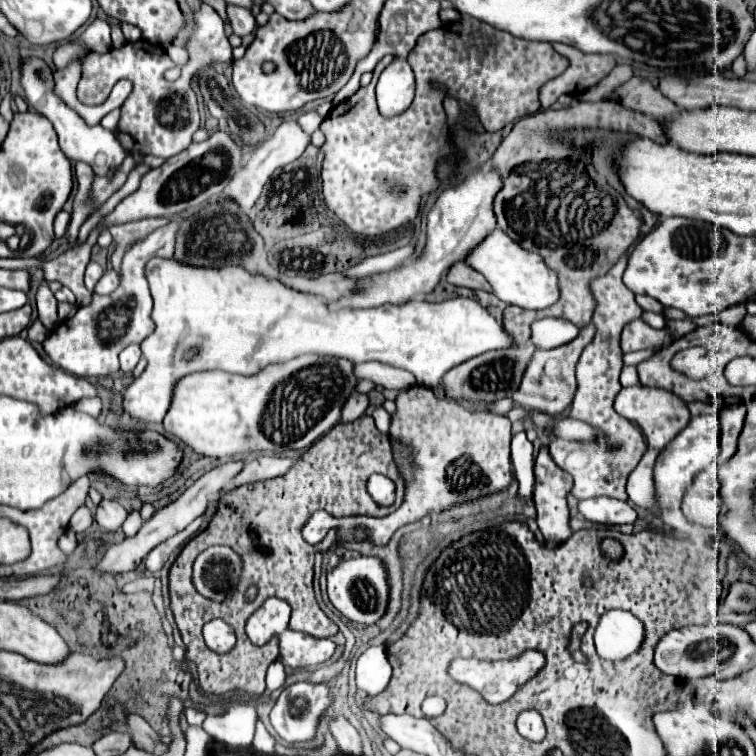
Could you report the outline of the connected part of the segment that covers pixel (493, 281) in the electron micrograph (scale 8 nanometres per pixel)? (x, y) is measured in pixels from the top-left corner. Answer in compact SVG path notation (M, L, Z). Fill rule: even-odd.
M496 228L484 242L480 242L468 254L466 264L470 264L480 274L484 274L486 280L490 282L490 286L494 288L494 294L506 304L542 310L542 308L550 308L560 298L558 274L546 266L546 262L544 262L544 258L540 258L540 254L524 250L500 228Z

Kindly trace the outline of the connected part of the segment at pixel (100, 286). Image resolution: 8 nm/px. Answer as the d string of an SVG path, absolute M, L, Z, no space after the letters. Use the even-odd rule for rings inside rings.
M108 270L108 272L104 272L104 276L98 280L94 292L100 294L100 296L104 296L104 294L112 294L112 292L118 288L118 284L120 284L118 274L116 274L114 270Z

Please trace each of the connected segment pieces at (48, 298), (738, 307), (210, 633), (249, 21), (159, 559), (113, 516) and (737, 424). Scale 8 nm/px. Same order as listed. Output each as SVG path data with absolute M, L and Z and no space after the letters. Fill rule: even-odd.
M46 278L40 282L40 286L38 286L38 292L36 292L36 308L38 308L38 318L40 318L40 322L48 328L48 330L52 330L54 326L56 326L56 322L58 322L58 316L56 316L56 298L54 298L54 294L52 294L52 290L48 288L48 282L46 282Z
M736 304L730 306L728 310L722 310L722 312L718 314L718 318L720 318L720 322L726 324L726 326L739 326L746 314L745 304Z
M224 620L206 622L204 640L206 640L206 646L218 654L226 654L228 650L232 650L232 646L236 646L236 634L232 626L228 626L228 622Z
M228 6L228 18L232 22L232 30L238 36L246 36L254 30L254 16L246 8L238 6Z
M178 532L178 534L172 536L172 538L168 538L168 540L162 542L160 546L156 546L156 548L144 558L146 570L148 570L148 572L158 572L158 570L162 570L162 566L164 566L166 560L168 560L168 556L180 546L180 542L182 542L182 532Z
M102 500L96 510L96 522L100 524L102 530L108 532L116 532L126 518L128 518L126 508L120 506L116 500Z
M728 406L726 410L720 412L720 428L722 428L720 460L728 460L736 452L736 440L742 430L744 416L746 416L746 406Z

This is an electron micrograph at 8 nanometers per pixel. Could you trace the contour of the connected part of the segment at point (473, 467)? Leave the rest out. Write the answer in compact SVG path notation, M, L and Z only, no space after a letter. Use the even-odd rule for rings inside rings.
M414 386L406 392L400 392L396 406L398 412L392 416L390 436L396 436L396 440L412 452L412 482L406 482L404 502L398 510L384 518L356 516L338 520L338 542L350 542L356 532L366 530L364 542L386 546L398 528L418 522L432 512L444 512L456 504L502 492L512 482L510 420L506 416L470 414L458 404L434 398L434 392L424 386ZM404 398L410 398L406 406Z

